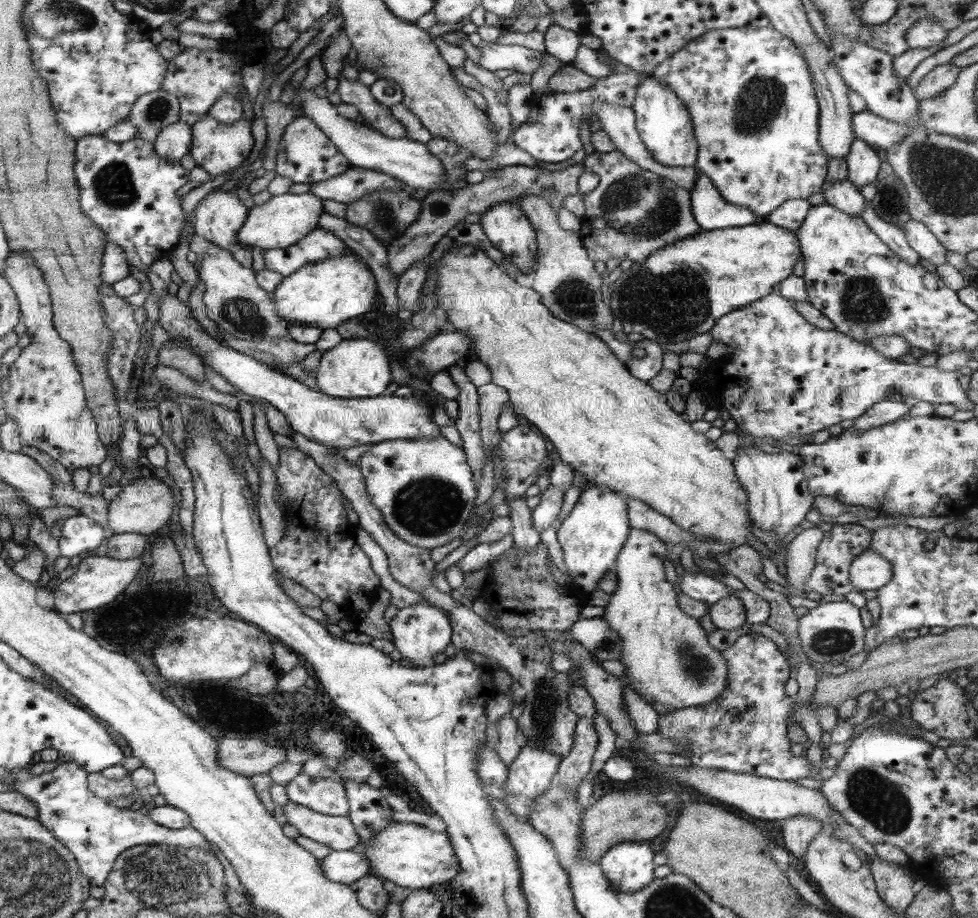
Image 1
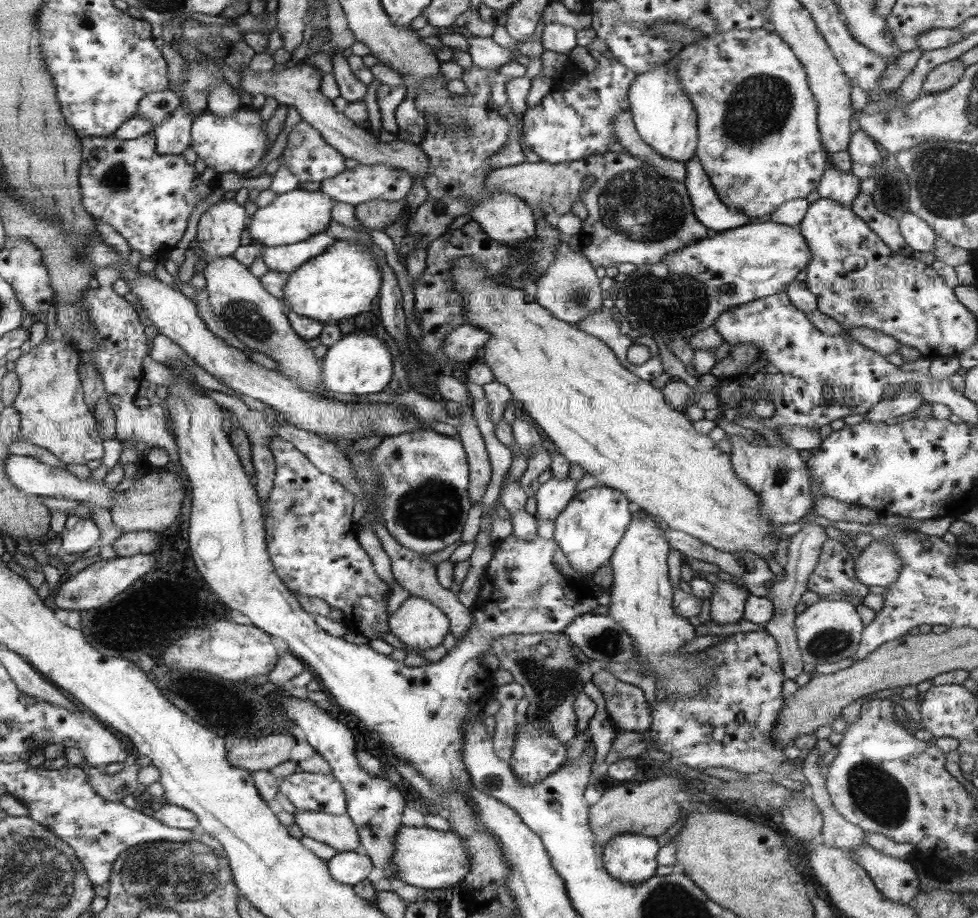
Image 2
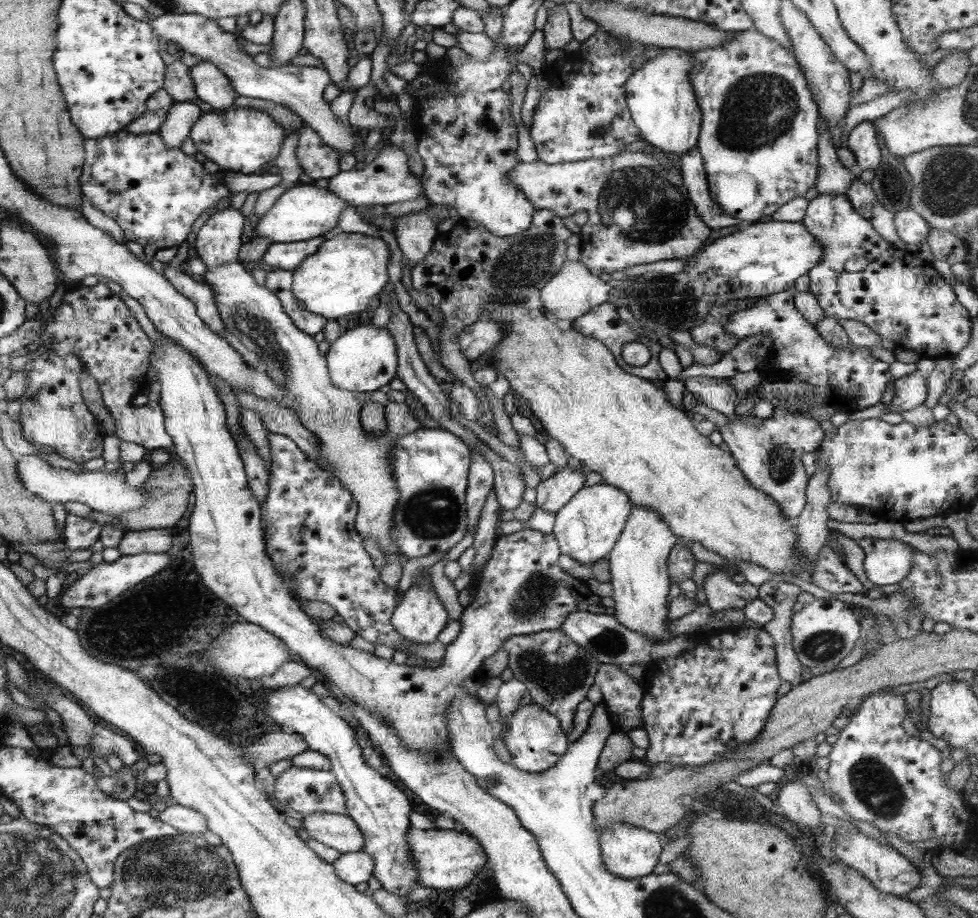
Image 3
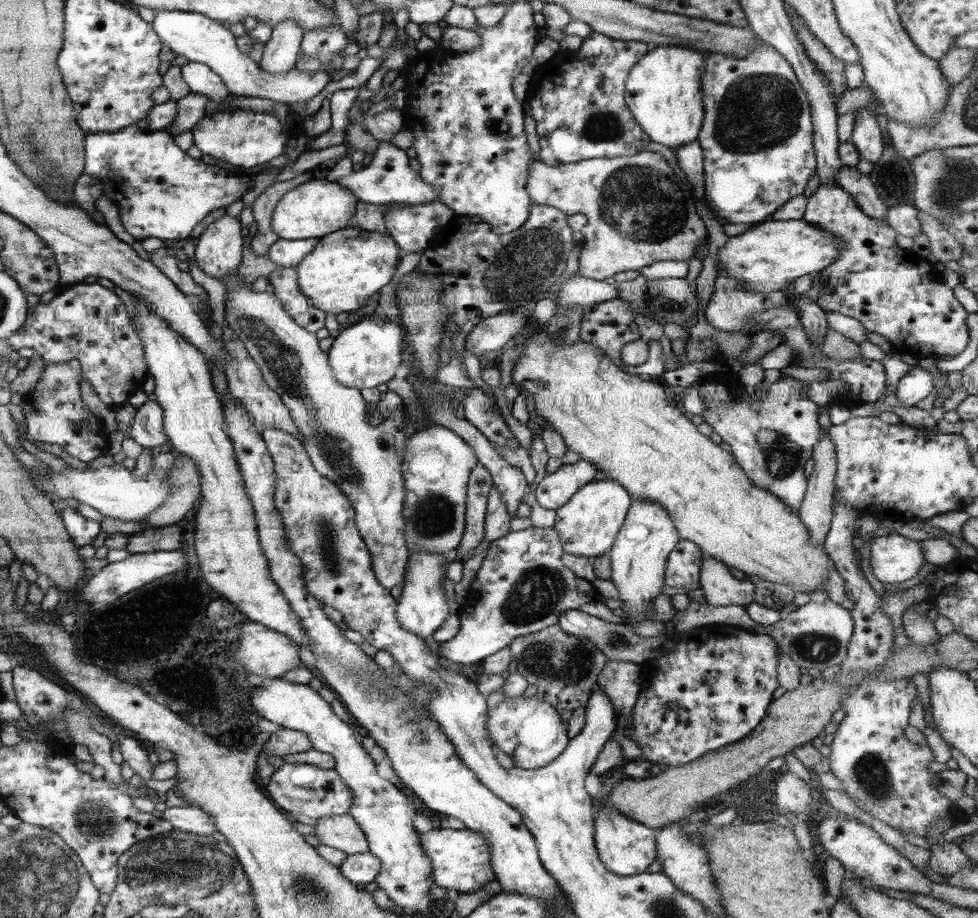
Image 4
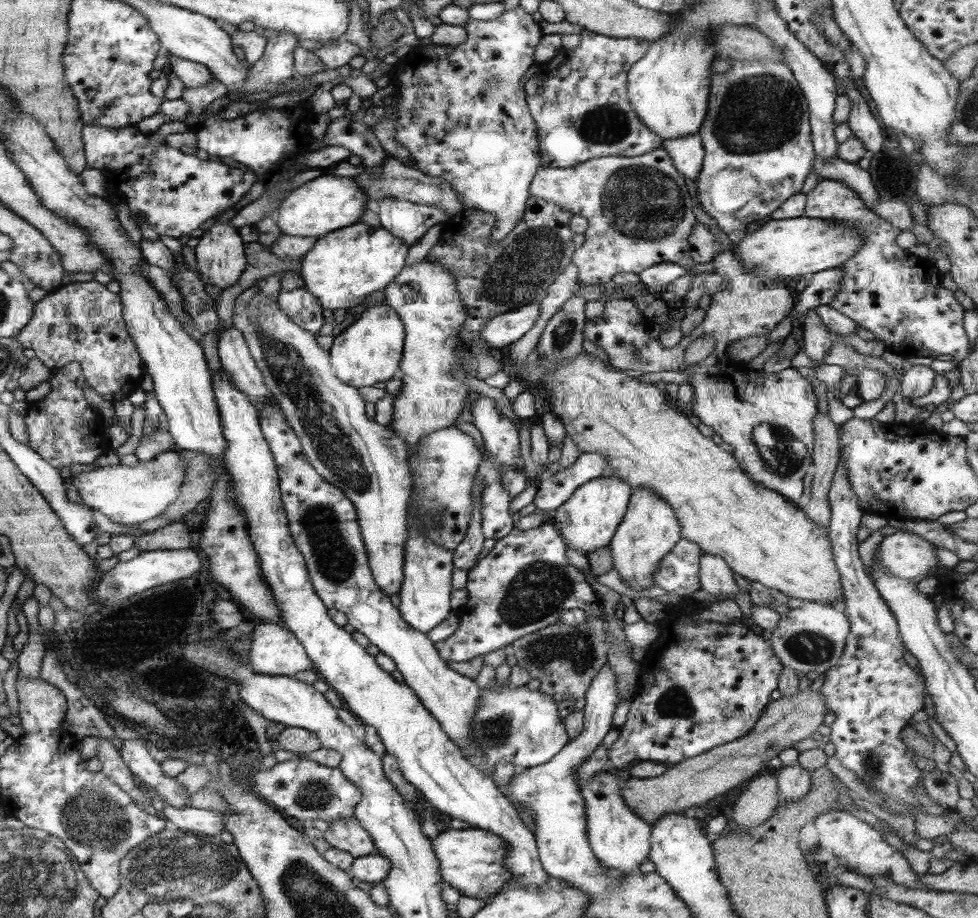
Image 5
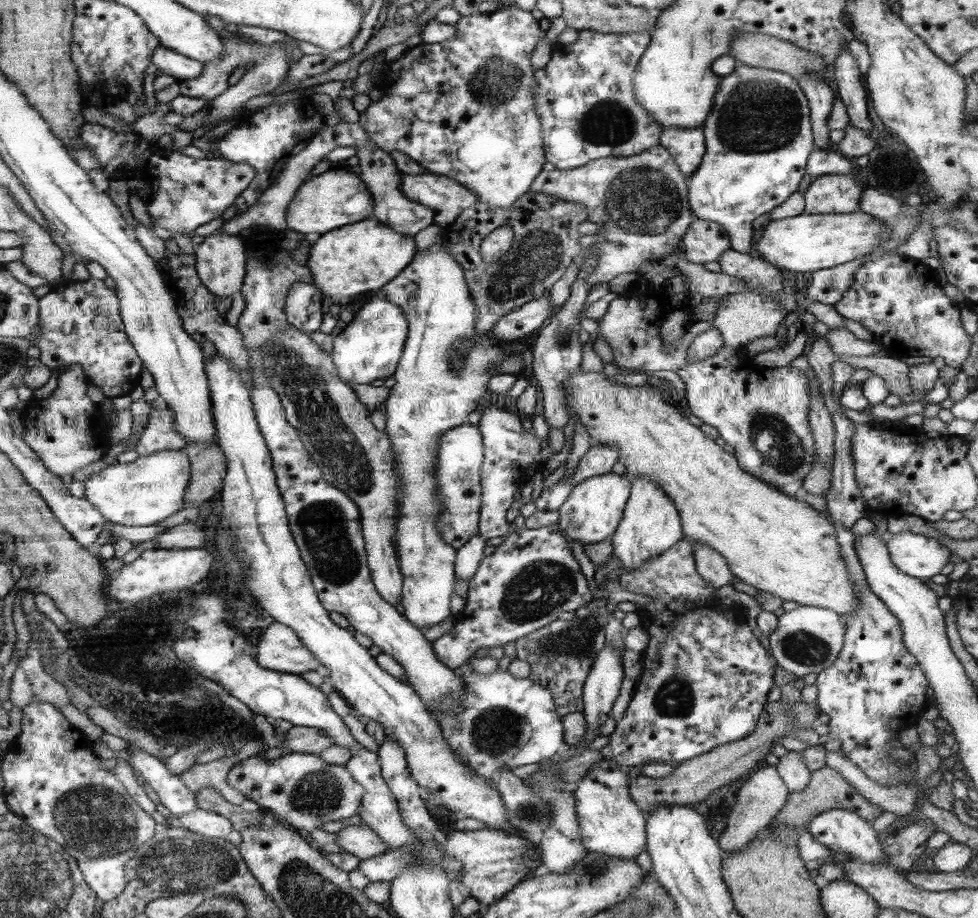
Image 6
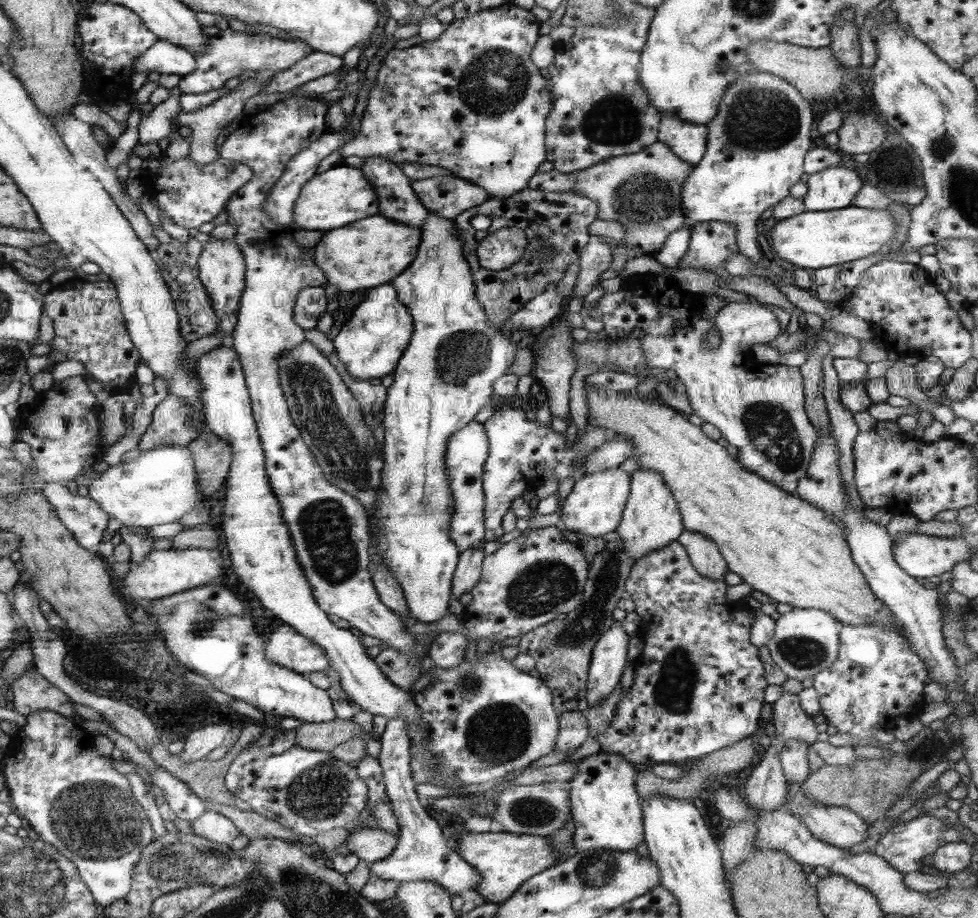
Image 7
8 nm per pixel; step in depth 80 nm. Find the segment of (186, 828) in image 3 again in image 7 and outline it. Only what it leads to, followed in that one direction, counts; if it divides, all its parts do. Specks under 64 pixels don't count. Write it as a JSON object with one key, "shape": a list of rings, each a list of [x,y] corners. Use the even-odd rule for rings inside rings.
{"shape":[[[206,811],[200,818],[191,822],[193,831],[212,842],[229,846],[241,832],[235,823],[216,811]]]}

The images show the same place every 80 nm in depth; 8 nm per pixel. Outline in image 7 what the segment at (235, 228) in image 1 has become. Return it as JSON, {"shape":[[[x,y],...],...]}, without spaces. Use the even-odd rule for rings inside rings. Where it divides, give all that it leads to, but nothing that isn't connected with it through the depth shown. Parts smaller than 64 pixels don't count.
{"shape":[[[212,238],[203,248],[198,259],[199,279],[208,291],[212,308],[218,316],[232,314],[239,309],[244,290],[243,251],[233,239]]]}

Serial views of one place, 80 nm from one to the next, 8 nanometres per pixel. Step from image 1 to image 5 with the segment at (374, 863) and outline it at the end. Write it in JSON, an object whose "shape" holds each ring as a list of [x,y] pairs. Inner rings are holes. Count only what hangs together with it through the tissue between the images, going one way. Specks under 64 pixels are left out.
{"shape":[[[476,828],[448,829],[430,837],[442,882],[449,883],[463,896],[492,899],[508,888],[510,873],[504,868],[507,844],[489,830]]]}

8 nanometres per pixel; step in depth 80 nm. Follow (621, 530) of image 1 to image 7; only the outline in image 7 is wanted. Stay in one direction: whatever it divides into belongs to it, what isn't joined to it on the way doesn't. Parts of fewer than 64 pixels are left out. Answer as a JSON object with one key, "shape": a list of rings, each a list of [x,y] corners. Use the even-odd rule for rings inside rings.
{"shape":[[[620,467],[583,474],[576,479],[572,491],[562,504],[561,518],[566,530],[576,532],[579,536],[609,537],[620,525],[630,489],[631,474]]]}

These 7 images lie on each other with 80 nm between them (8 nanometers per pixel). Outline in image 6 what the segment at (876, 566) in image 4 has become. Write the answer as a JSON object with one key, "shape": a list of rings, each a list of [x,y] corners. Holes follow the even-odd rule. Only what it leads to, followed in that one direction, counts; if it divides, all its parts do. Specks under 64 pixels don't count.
{"shape":[[[900,533],[886,535],[885,541],[896,568],[914,578],[932,578],[950,562],[951,550],[934,537]]]}

